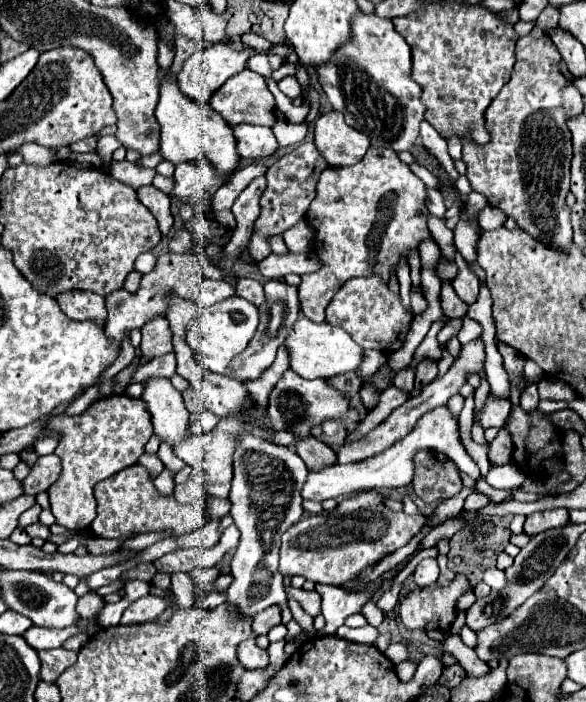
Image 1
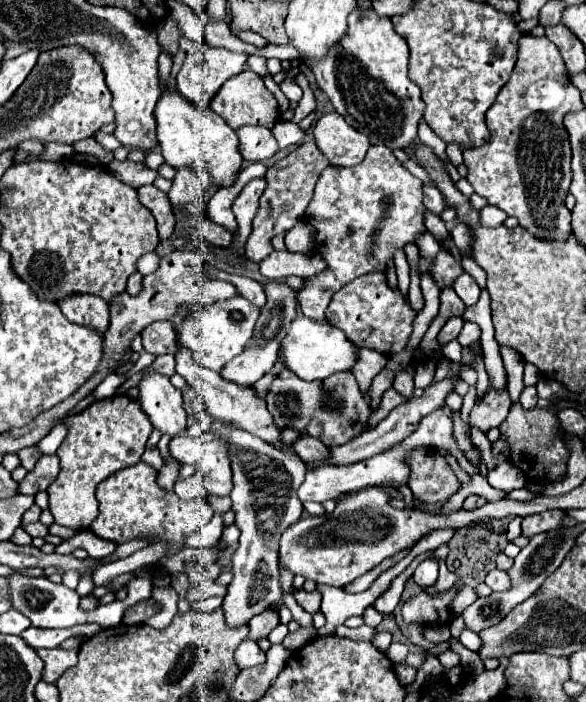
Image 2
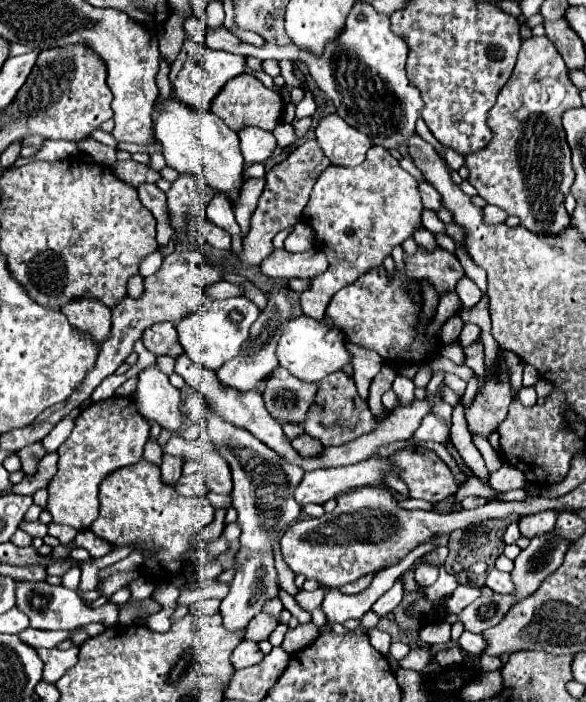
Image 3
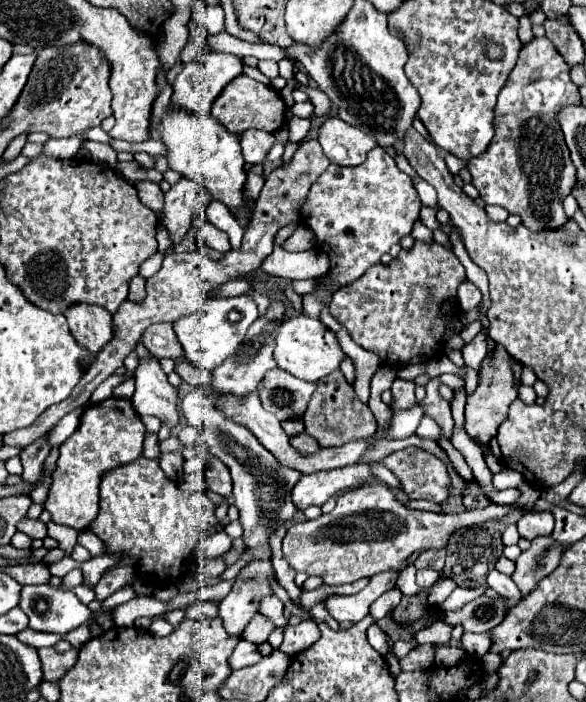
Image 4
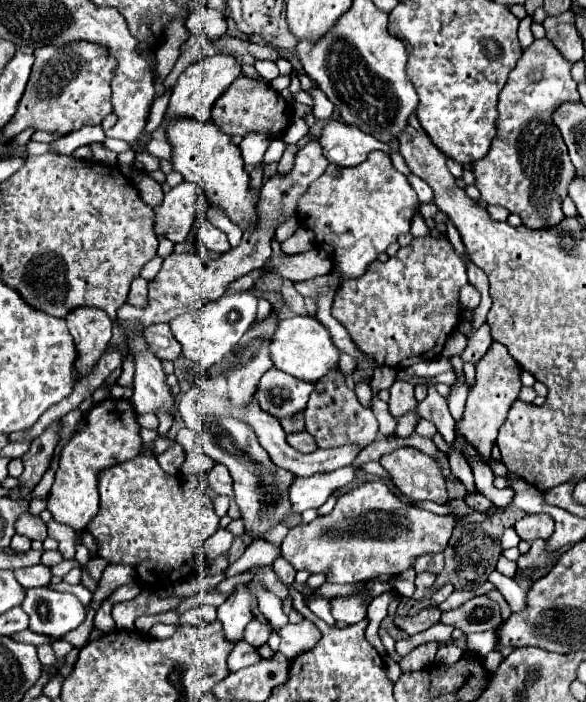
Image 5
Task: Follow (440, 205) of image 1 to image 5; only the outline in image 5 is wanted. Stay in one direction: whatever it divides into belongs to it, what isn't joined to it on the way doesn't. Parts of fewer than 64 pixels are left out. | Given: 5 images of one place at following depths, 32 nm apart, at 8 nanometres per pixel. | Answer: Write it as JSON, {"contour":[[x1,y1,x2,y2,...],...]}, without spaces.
{"contour":[[410,174,408,176,408,180,410,180,410,184,412,184,412,188,416,190,416,194,420,196,420,202,422,204,428,204,428,202,434,202,434,192,432,192,432,188,422,180,422,178,418,178,418,176,414,176,414,174]]}

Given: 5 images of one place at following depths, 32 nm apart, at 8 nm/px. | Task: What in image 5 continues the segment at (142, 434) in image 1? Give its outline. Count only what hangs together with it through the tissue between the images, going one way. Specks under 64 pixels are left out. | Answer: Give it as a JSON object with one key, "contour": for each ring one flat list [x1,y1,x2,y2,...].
{"contour":[[116,398,98,402,86,414,82,430,62,446,56,480,46,500,46,508,50,510,56,522,72,526,78,532,86,530,92,516,96,516,98,512,98,474,104,468,128,462,136,458,136,454,140,454,142,450,140,430,142,426,136,420,132,404,120,404,120,400]]}

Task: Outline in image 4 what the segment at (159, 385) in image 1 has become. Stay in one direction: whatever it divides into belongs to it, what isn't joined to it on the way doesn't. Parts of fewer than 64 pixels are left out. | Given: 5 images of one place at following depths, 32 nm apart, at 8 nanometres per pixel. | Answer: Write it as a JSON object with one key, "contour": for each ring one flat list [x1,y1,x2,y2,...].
{"contour":[[158,360,140,364,136,368,136,392,132,396,132,404,138,414,156,416,170,428,178,426,178,390,168,384]]}

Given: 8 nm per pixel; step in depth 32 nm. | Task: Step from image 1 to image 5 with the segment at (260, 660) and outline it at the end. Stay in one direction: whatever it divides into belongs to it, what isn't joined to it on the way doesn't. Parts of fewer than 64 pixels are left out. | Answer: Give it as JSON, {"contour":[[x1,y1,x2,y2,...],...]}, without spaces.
{"contour":[[240,640,240,644,236,644,236,648,232,650,232,654,228,656,228,668,230,668,230,672,236,672,240,668,256,664,258,660,260,660,258,650,252,648,252,644]]}

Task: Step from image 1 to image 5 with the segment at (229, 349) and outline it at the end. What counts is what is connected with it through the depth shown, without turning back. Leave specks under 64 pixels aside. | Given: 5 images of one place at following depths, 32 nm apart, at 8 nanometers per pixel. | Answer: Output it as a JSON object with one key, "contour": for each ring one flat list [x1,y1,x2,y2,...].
{"contour":[[242,292,238,296,226,294,220,300,204,304,196,312,186,312,174,318,170,322,170,328,176,340,182,344,182,354,194,364,198,364,202,370,208,370,220,360,224,360,224,356,234,352,234,346,240,342,240,338,252,326,254,320,256,320,256,296,252,296,250,292]]}

